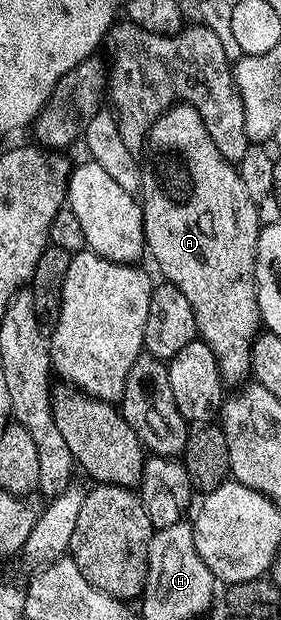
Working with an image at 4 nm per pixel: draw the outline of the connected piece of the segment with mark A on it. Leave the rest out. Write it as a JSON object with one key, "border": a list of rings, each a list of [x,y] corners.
{"border":[[[187,104],[169,106],[163,114],[160,114],[152,122],[151,128],[148,129],[147,146],[148,159],[145,162],[143,159],[142,162],[140,189],[138,191],[140,211],[144,213],[144,244],[147,253],[150,258],[152,254],[157,268],[164,273],[162,275],[163,281],[174,284],[174,288],[178,288],[178,292],[182,292],[182,296],[186,296],[190,308],[194,308],[194,320],[196,321],[196,332],[199,341],[205,342],[214,352],[216,359],[220,361],[221,378],[228,384],[232,384],[232,382],[236,382],[235,384],[243,383],[251,375],[252,340],[262,326],[260,313],[258,312],[258,296],[256,295],[256,245],[258,244],[258,236],[262,225],[258,204],[250,196],[250,192],[246,192],[246,184],[242,184],[239,169],[233,163],[227,162],[222,156],[222,152],[218,152],[218,148],[214,148],[214,140],[210,140],[210,132],[206,132],[202,116],[193,106]]]}

